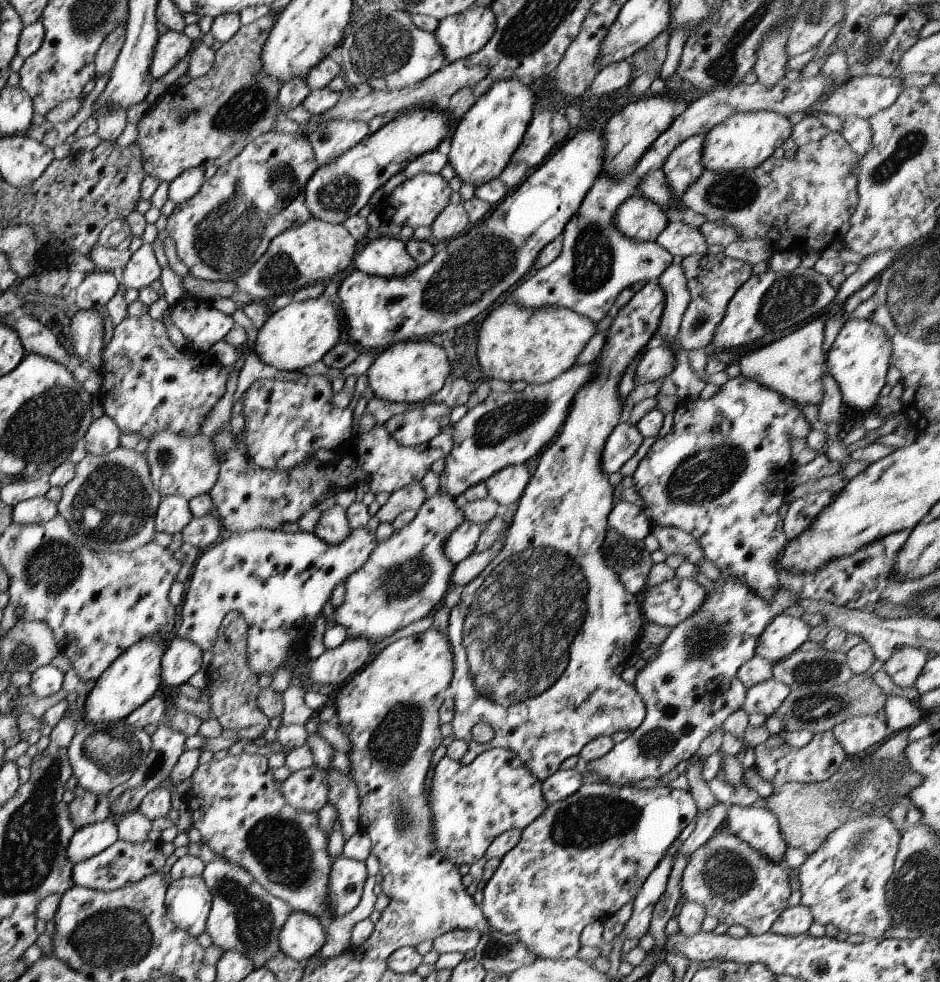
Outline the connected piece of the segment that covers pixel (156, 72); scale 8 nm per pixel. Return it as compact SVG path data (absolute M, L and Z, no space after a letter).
M166 31L157 36L149 64L151 78L158 79L167 74L187 54L191 42L182 32Z

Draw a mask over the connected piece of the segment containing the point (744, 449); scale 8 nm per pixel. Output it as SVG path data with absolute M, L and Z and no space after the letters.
M747 378L729 379L727 382L719 386L717 392L707 399L684 399L680 400L673 412L672 424L670 431L662 438L658 438L648 449L645 456L638 462L637 467L632 474L633 488L640 499L643 501L644 510L647 513L648 520L651 525L663 526L663 528L676 528L688 532L695 542L700 546L702 556L712 562L713 566L719 570L723 577L735 577L745 583L751 591L763 600L771 600L777 590L780 588L778 584L776 569L777 558L783 552L783 548L787 544L787 537L782 529L782 520L779 518L777 510L779 506L785 502L792 482L792 473L794 466L791 463L791 440L796 438L806 438L811 426L805 420L805 416L801 414L799 404L792 402L789 398L785 399L781 394L777 394L754 380Z

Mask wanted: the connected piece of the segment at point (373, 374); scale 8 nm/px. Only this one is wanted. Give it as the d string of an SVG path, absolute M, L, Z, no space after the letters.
M398 341L375 355L365 376L375 398L392 403L404 403L405 406L419 406L439 390L449 374L449 360L441 346L427 341Z

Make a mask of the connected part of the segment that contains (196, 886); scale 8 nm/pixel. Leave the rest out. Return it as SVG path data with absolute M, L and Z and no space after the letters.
M201 876L171 881L165 890L166 916L193 938L205 932L213 896Z

